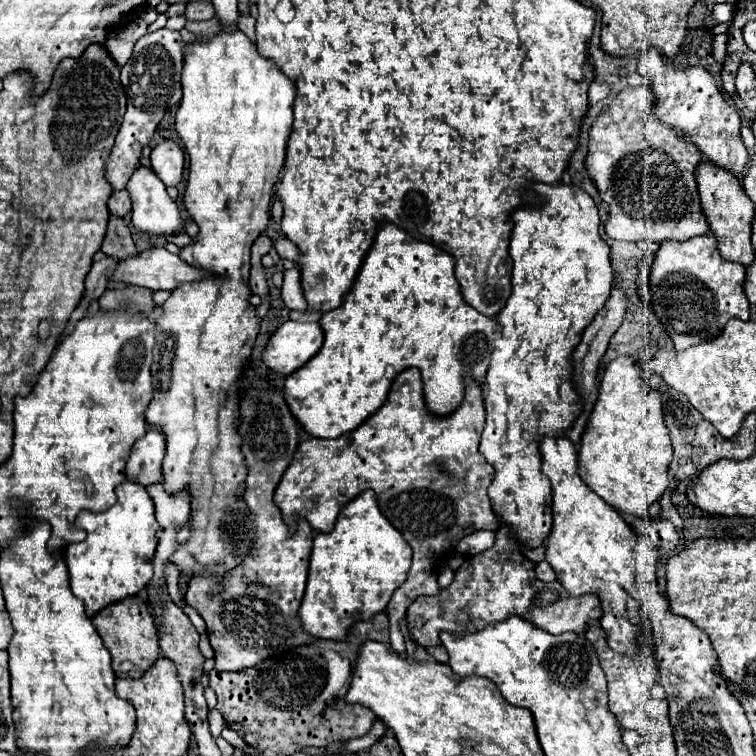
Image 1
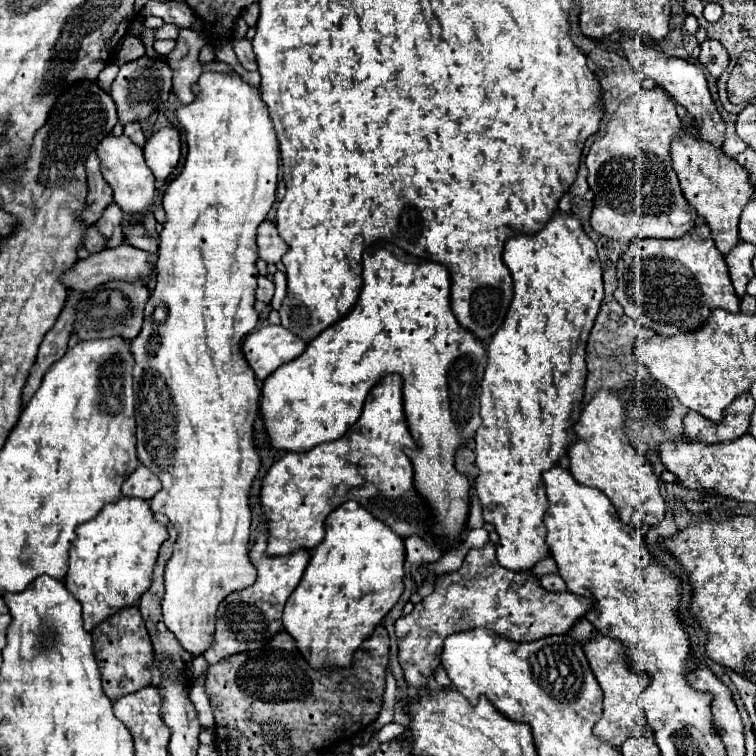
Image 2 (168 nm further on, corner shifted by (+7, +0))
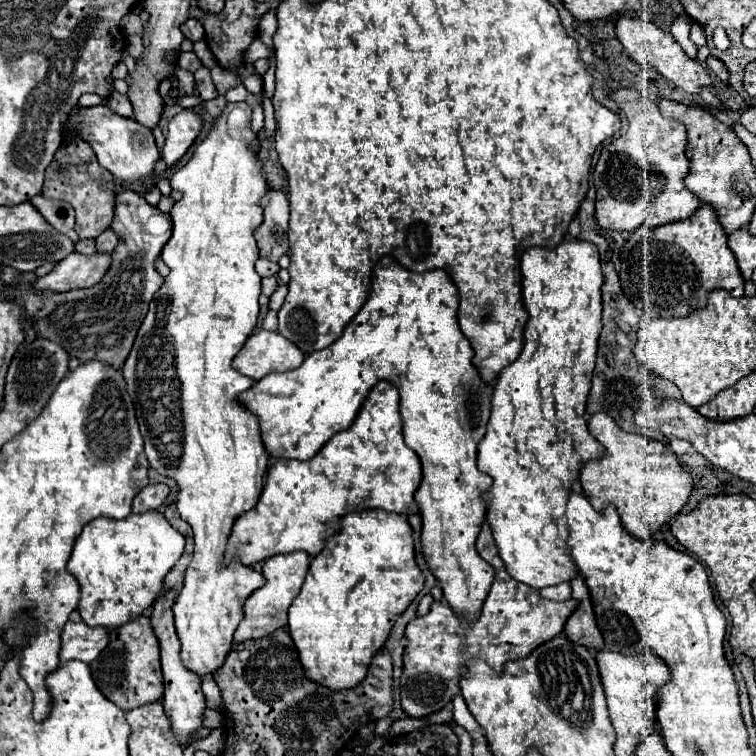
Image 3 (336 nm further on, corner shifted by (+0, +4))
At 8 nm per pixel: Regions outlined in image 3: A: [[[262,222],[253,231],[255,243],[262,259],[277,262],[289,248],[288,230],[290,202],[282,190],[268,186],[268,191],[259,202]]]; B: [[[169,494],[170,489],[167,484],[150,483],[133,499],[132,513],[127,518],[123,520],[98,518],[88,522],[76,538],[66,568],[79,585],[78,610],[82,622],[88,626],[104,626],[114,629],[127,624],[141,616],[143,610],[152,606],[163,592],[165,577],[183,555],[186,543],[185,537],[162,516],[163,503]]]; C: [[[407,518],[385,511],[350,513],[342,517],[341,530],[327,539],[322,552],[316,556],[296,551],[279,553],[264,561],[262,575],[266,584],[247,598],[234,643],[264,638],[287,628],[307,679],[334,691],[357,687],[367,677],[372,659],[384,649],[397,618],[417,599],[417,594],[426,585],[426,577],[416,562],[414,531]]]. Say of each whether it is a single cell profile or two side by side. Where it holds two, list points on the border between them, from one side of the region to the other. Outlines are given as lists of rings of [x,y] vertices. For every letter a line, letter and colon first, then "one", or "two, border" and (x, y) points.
A: one
B: two, border (161, 510), (146, 511), (132, 513)
C: two, border (310, 557), (302, 586), (287, 609), (287, 627)

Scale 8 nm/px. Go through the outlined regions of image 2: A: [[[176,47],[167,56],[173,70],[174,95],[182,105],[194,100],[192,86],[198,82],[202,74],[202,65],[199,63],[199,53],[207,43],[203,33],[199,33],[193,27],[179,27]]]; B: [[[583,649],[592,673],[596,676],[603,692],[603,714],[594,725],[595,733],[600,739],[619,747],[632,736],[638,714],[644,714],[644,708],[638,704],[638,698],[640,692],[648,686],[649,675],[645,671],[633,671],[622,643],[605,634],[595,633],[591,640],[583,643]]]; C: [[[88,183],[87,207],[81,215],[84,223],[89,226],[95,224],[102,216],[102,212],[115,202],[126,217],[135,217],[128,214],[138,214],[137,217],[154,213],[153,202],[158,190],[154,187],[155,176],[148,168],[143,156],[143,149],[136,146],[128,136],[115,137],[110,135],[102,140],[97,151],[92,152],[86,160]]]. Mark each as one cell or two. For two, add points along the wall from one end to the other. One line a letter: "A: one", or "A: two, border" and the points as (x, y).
A: one
B: one
C: two, border (97, 151), (102, 175), (111, 187), (113, 200)

